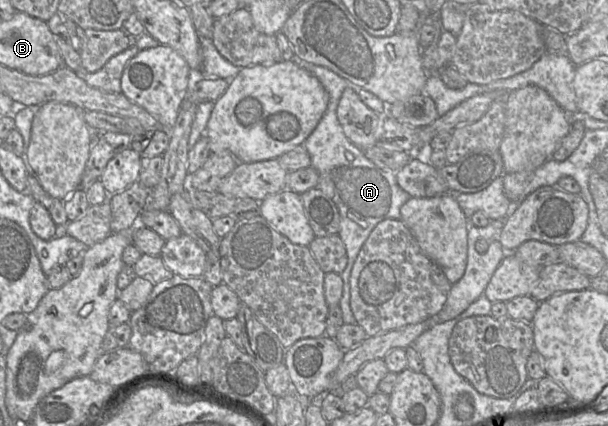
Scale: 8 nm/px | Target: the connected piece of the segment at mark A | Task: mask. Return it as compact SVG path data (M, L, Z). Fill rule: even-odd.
M302 63L303 67L314 75L326 90L329 100L327 109L313 132L303 145L311 158L311 167L319 174L316 188L327 194L339 211L339 232L346 252L347 265L340 274L343 280L343 292L339 301L345 324L355 324L350 307L350 274L355 259L374 227L385 219L400 219L401 206L411 197L396 181L396 172L377 167L365 155L364 151L351 143L345 136L337 118L337 106L344 89L350 82L324 66Z

